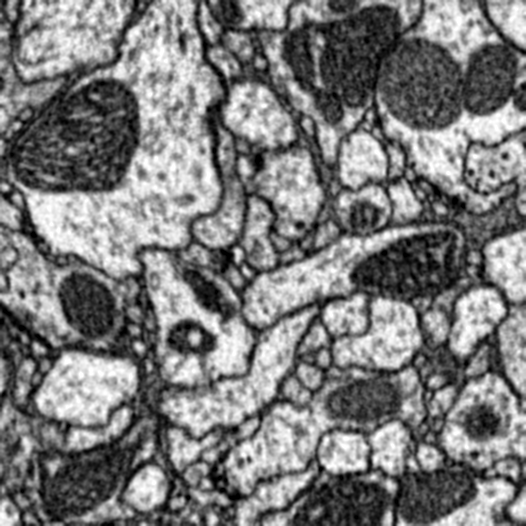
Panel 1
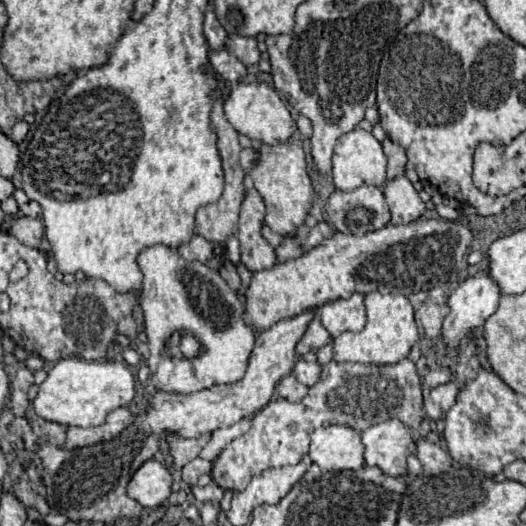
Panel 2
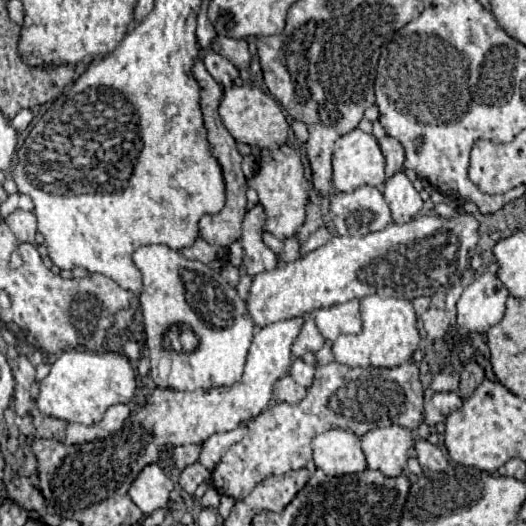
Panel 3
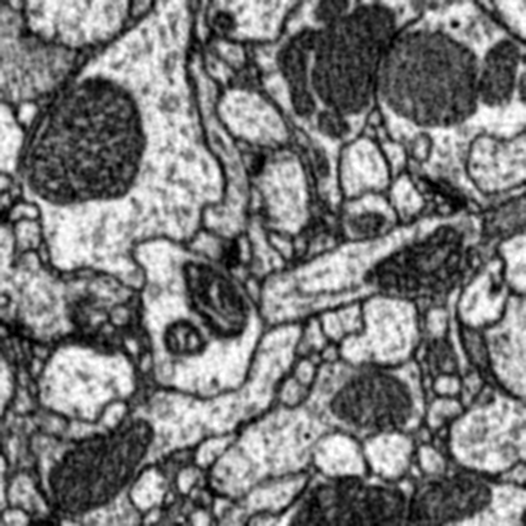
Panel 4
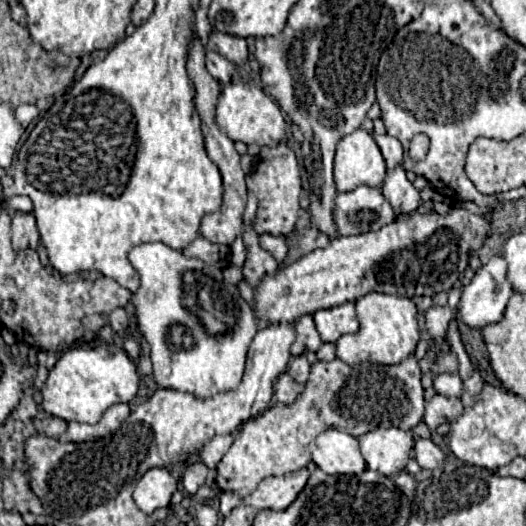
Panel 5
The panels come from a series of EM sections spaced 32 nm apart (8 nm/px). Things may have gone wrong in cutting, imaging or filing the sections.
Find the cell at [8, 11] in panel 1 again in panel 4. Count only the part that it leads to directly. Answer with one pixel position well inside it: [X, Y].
[17, 3]

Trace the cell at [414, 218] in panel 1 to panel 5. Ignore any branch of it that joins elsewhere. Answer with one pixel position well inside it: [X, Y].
[406, 199]

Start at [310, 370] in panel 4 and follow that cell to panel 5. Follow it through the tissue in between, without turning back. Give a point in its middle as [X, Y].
[299, 369]

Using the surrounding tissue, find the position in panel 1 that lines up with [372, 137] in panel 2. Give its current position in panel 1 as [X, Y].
[373, 137]

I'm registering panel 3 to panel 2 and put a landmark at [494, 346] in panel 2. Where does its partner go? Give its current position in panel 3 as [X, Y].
[499, 353]

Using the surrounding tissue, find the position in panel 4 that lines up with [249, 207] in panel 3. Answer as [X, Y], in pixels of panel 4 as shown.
[253, 203]

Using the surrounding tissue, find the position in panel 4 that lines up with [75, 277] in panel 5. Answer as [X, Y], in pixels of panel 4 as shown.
[74, 276]

